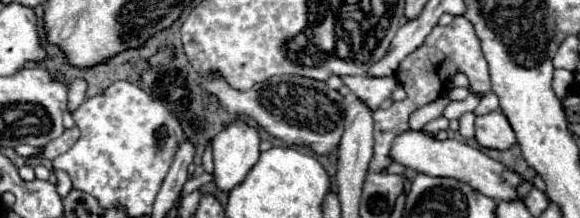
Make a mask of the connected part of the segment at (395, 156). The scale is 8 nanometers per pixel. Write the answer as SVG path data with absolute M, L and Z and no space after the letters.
M418 130L400 132L394 138L394 144L390 148L390 160L398 162L406 168L412 168L416 172L428 174L428 176L446 176L446 178L462 180L462 182L470 184L474 190L482 192L484 196L490 196L496 200L516 200L516 186L522 180L516 172L506 168L502 162L488 158L478 148L472 148L472 146L452 140L452 138L436 140L434 136L418 132Z

